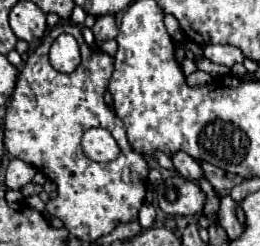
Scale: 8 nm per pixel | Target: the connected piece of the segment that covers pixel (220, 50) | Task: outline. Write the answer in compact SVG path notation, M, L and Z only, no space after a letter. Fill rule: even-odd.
M206 45L204 57L210 59L212 63L220 63L220 65L226 65L226 67L232 67L234 63L244 61L242 51L238 47L232 47L232 45Z

